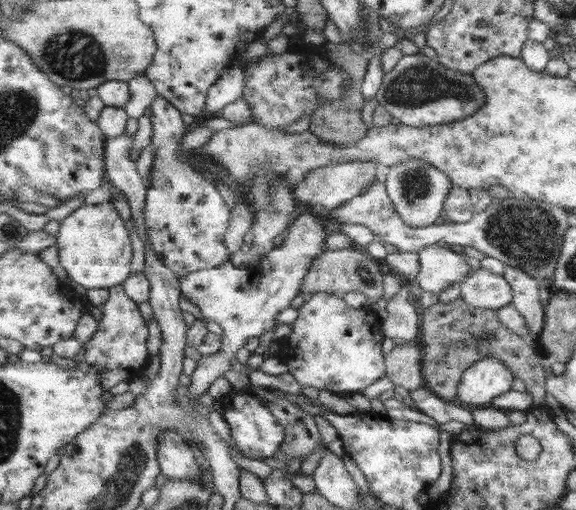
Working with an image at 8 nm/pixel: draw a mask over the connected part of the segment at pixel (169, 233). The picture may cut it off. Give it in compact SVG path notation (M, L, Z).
M158 95L151 106L151 119L155 160L145 208L146 226L154 250L181 280L188 273L217 267L231 260L232 254L225 243L231 211L210 177L203 170L194 169L179 154L180 141L188 128L182 120L181 110Z

